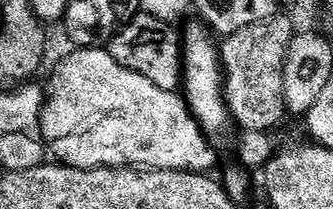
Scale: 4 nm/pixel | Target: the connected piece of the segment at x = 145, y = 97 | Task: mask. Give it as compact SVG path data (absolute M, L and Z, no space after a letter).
M75 48L70 52L72 54L60 60L51 79L45 82L43 112L37 127L43 145L52 155L55 153L56 163L86 170L110 166L211 172L215 154L186 101L178 93L162 91L152 80L122 67L113 60L107 48Z

